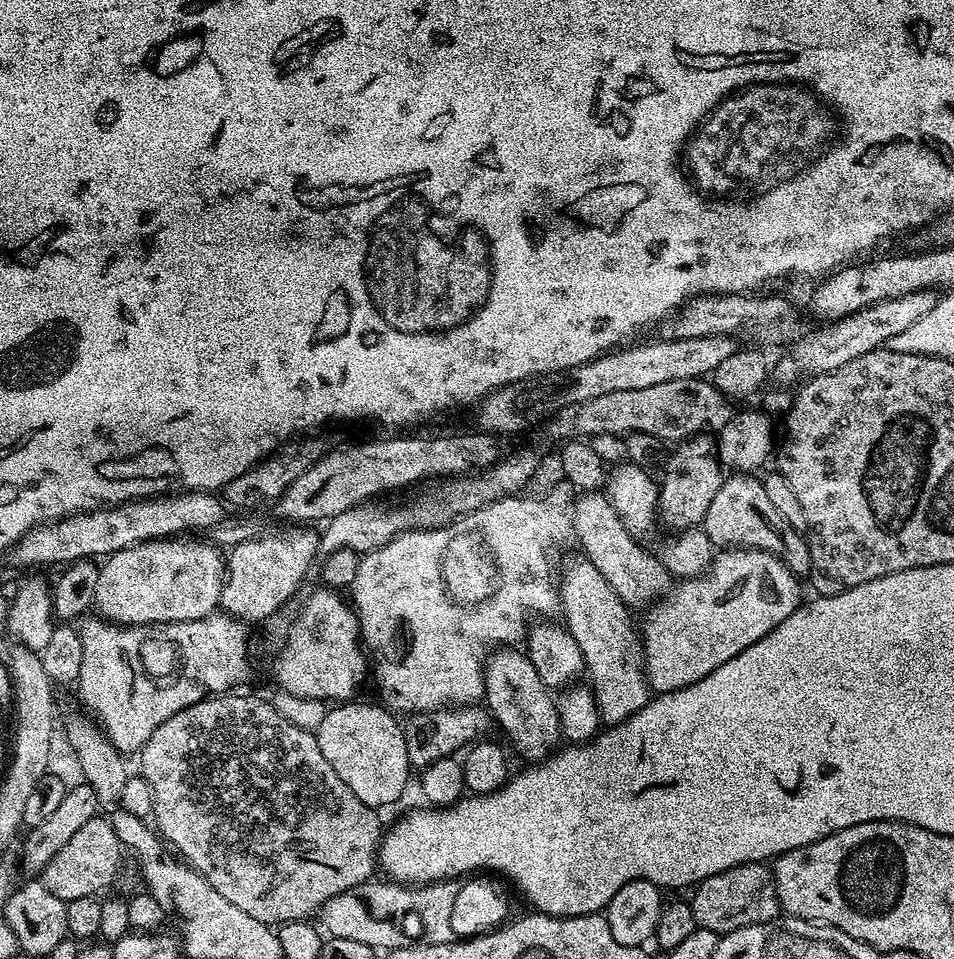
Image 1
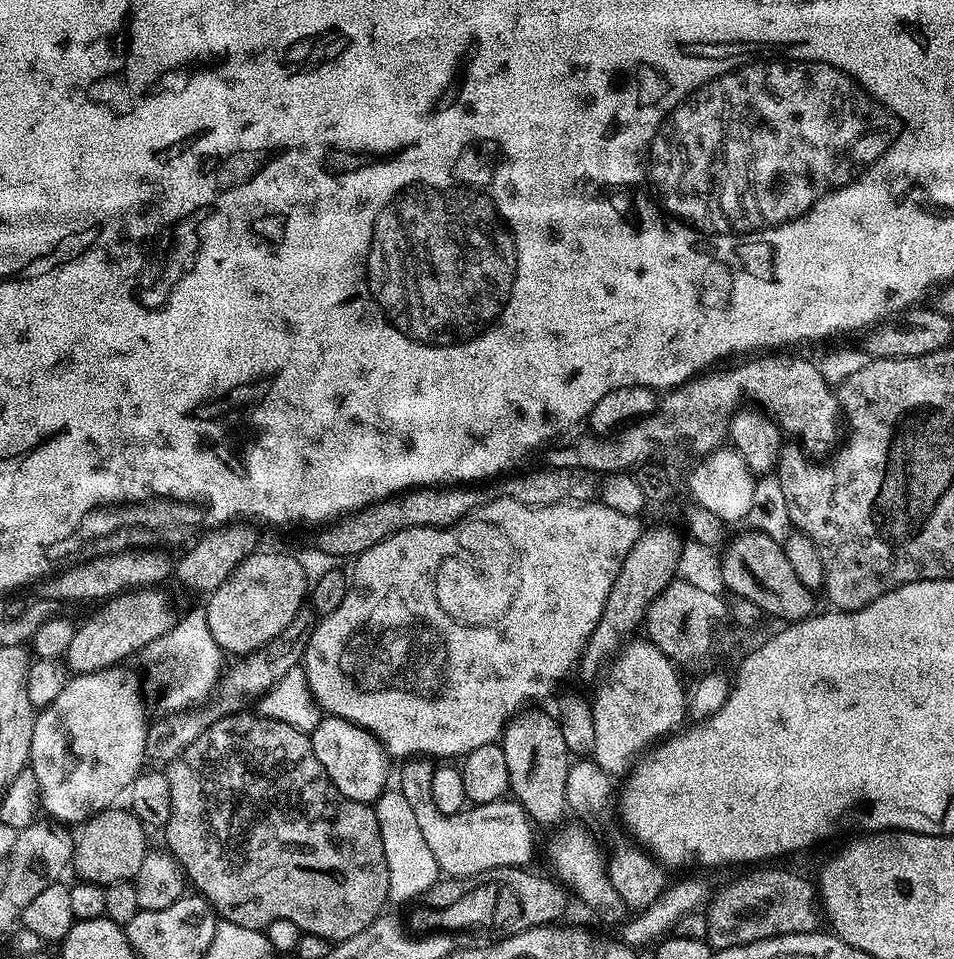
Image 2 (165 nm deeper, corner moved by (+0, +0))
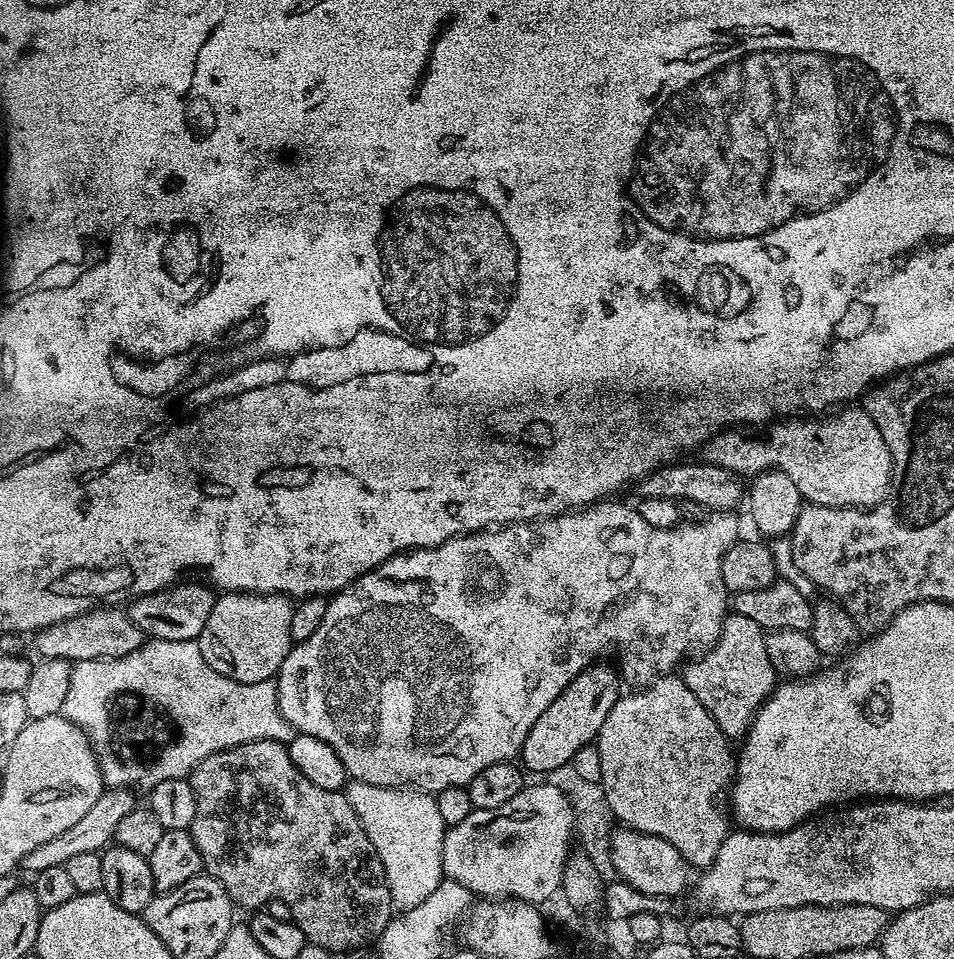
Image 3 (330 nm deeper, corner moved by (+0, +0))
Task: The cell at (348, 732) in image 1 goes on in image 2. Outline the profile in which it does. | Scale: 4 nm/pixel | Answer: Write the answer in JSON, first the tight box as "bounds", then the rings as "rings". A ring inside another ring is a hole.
{"bounds":[310,715,390,804],"rings":[[[325,715],[310,735],[314,754],[318,762],[322,762],[322,770],[326,770],[330,782],[334,782],[346,798],[354,798],[363,804],[372,804],[380,799],[386,791],[387,784],[384,783],[388,780],[390,757],[369,732],[337,716]]]}

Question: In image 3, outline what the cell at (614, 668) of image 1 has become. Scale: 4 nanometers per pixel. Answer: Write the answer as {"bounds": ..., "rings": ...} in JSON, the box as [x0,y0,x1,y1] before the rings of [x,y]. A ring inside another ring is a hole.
{"bounds":[594,675,734,869],"rings":[[[662,675],[650,686],[629,692],[632,692],[629,696],[628,693],[621,695],[610,714],[606,714],[606,722],[602,722],[602,730],[594,741],[601,755],[599,782],[604,787],[609,813],[617,816],[623,827],[670,842],[693,869],[708,868],[730,831],[729,817],[726,812],[724,817],[719,808],[720,795],[723,792],[725,795],[726,785],[734,772],[734,758],[728,754],[729,737],[722,734],[718,722],[714,722],[706,706],[702,706],[696,693],[685,686],[679,675]]]}

